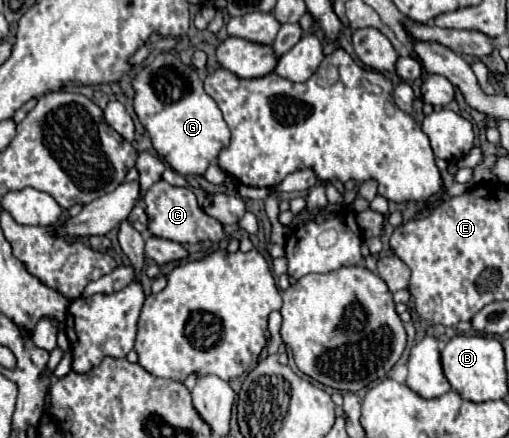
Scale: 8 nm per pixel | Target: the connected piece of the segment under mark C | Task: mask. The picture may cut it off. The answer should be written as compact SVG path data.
M159 180L147 190L143 202L145 202L145 212L149 216L149 232L157 238L173 240L179 244L197 244L205 240L219 244L227 238L223 226L217 220L205 216L205 212L199 208L197 196L191 192L191 188L175 188L165 180Z

